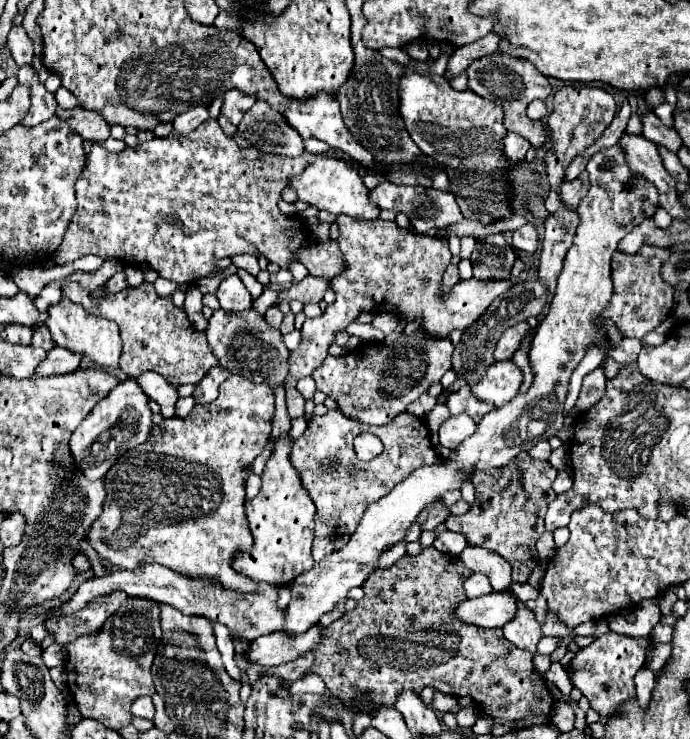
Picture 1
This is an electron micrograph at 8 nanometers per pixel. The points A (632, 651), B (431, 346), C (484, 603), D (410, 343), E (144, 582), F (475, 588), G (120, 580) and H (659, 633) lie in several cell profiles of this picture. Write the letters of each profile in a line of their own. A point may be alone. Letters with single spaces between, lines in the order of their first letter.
A
B D
C
E G
F
H

